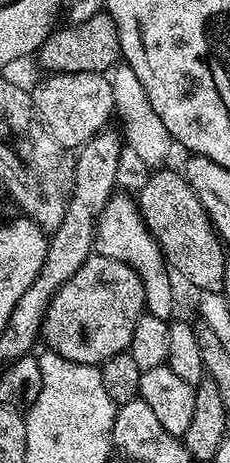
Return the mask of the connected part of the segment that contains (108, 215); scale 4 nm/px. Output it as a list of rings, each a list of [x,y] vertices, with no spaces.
[[[118,191],[108,199],[104,211],[98,217],[98,224],[94,226],[94,253],[100,257],[116,259],[136,271],[146,296],[145,312],[165,322],[175,316],[174,289],[170,286],[171,270],[162,254],[162,248],[158,246],[158,238],[146,226],[133,196],[125,197],[122,191]]]

